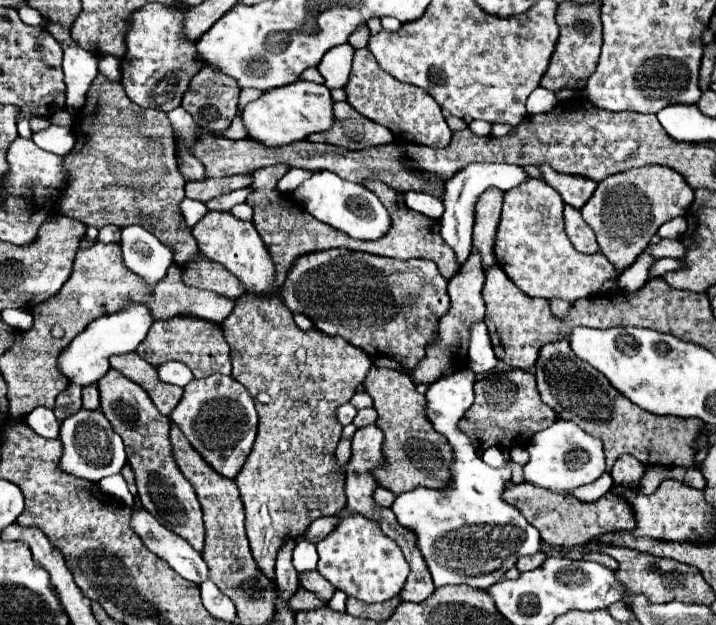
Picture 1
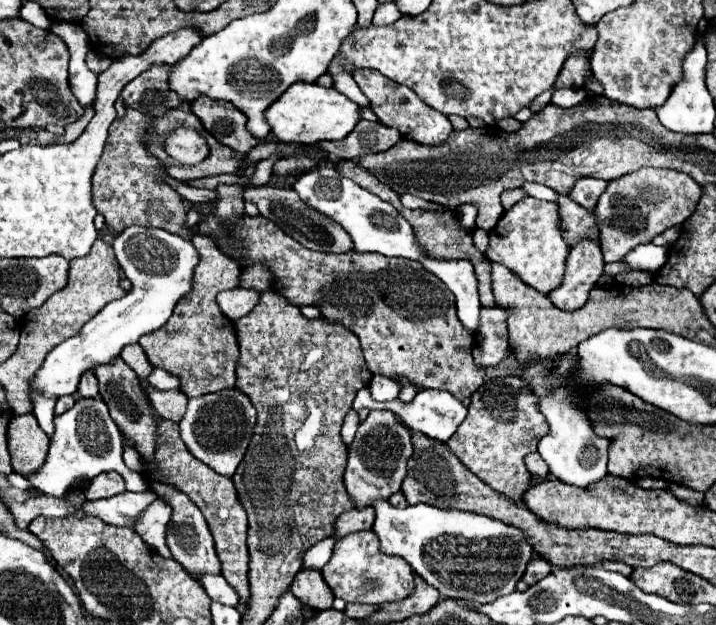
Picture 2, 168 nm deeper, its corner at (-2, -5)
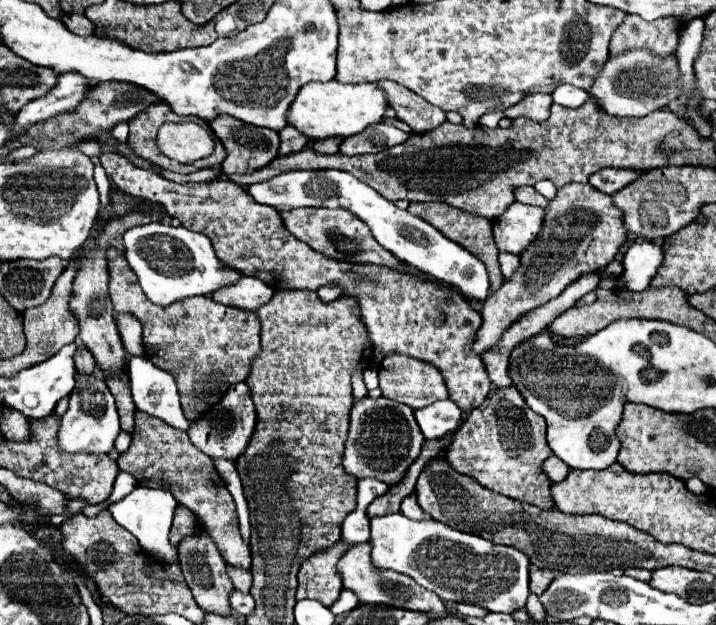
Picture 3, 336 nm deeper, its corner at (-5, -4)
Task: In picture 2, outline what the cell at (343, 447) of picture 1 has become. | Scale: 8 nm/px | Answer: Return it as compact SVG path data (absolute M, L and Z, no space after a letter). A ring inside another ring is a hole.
M348 411L346 419L344 419L344 425L342 425L342 441L344 441L344 445L352 443L354 435L356 435L356 429L358 429L358 423L360 423L358 415L354 411Z

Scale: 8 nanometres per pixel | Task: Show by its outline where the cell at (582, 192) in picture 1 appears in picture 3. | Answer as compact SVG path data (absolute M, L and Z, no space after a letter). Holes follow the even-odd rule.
M603 168L589 178L589 184L601 190L603 194L615 194L623 190L627 184L635 182L645 170L631 170L631 168Z

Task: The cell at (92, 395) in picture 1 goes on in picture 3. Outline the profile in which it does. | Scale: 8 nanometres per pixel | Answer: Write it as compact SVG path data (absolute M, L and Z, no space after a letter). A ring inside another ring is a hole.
M79 346L79 354L75 354L75 368L83 374L93 374L95 358L91 358L91 352L85 346Z

